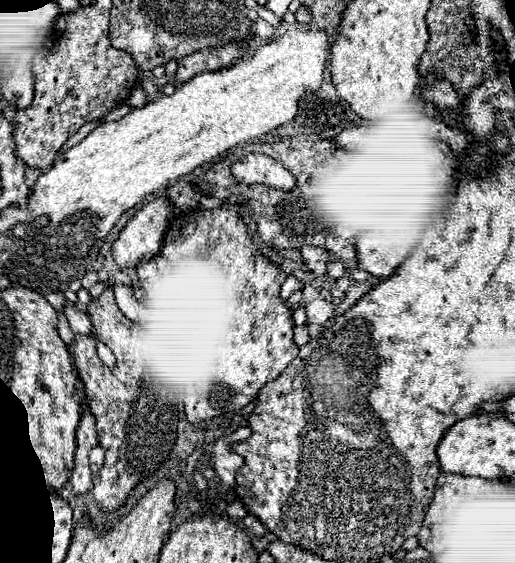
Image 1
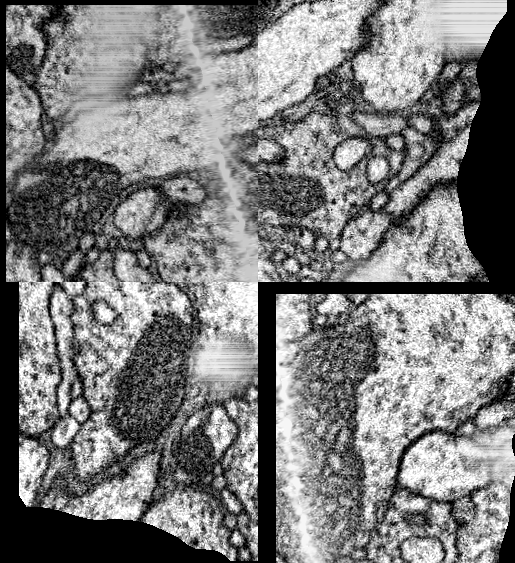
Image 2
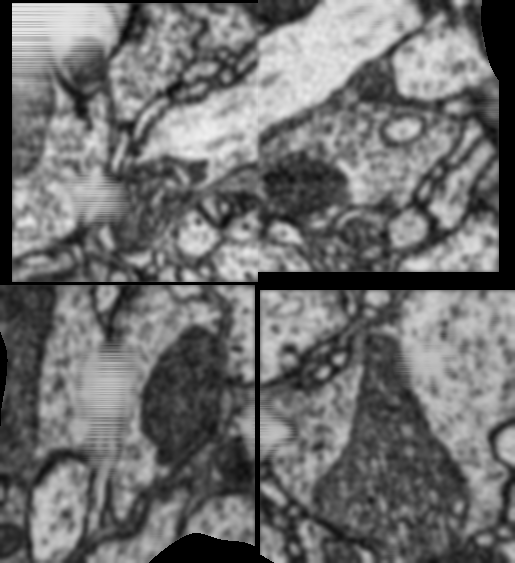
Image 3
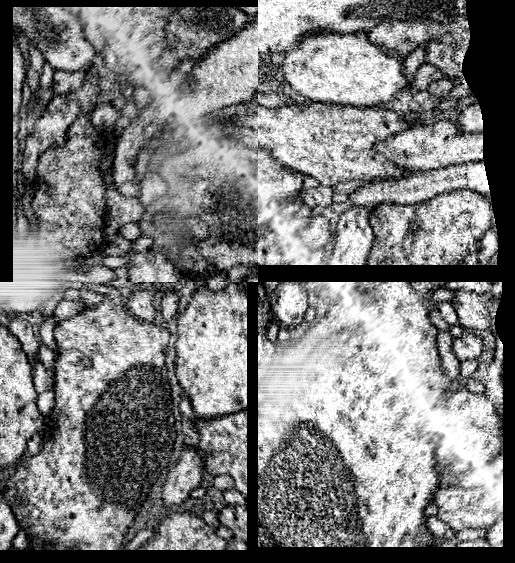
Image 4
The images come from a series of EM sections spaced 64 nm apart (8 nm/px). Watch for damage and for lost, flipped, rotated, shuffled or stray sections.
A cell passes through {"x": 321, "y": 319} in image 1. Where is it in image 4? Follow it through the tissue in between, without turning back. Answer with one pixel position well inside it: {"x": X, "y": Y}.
{"x": 292, "y": 304}

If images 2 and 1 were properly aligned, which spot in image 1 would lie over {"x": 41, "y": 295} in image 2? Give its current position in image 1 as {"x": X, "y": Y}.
{"x": 48, "y": 330}

